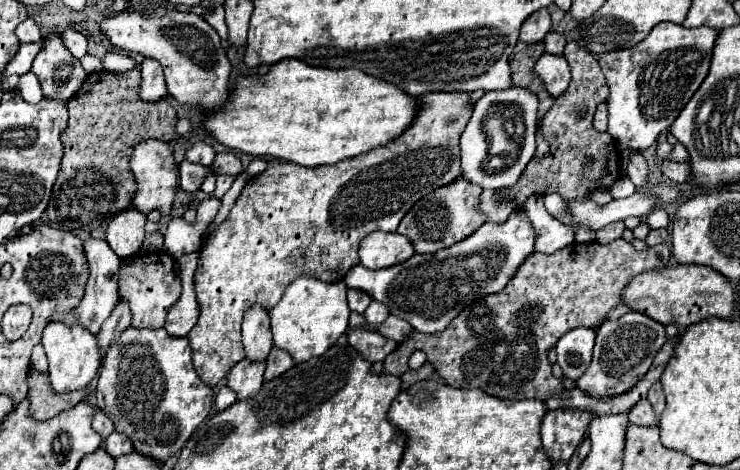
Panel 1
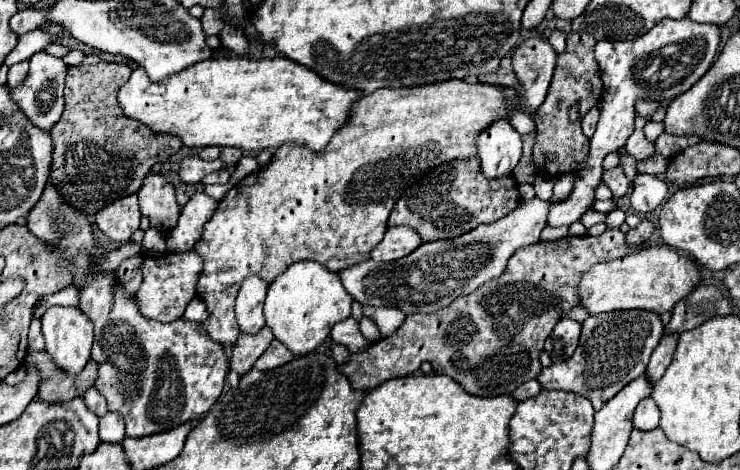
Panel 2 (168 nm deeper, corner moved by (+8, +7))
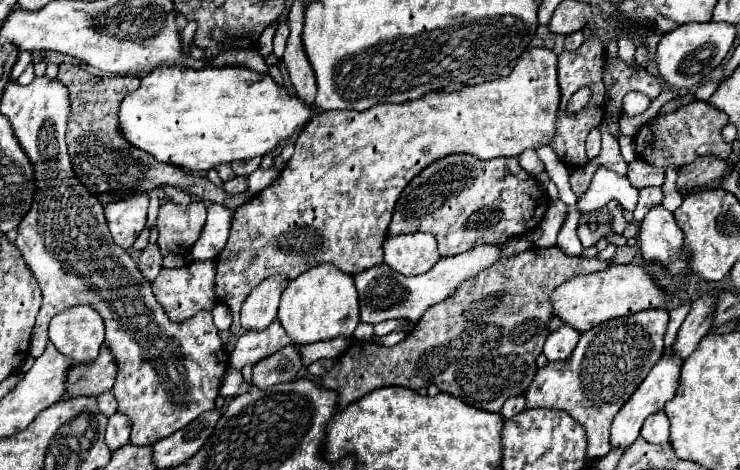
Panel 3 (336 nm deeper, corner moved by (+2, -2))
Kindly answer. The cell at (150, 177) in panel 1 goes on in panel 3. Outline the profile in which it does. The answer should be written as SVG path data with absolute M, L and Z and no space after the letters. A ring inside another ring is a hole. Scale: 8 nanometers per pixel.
M165 202L159 208L157 228L159 228L159 248L161 254L185 254L191 250L195 240L199 238L199 230L203 230L207 216L207 206L203 202L195 202L195 208L183 208L173 202Z

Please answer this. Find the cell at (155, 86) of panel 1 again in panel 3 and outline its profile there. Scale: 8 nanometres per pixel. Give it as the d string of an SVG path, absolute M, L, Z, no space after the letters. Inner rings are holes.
M243 66L155 68L141 78L141 86L119 106L123 138L155 160L185 170L211 170L223 162L249 160L275 150L281 140L301 130L311 118L311 106L289 96L271 76Z

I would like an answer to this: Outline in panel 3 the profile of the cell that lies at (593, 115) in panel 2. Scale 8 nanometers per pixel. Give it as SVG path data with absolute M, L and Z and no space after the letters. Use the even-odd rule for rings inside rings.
M593 128L587 138L587 156L595 158L599 154L599 150L601 150L601 134L597 128Z

